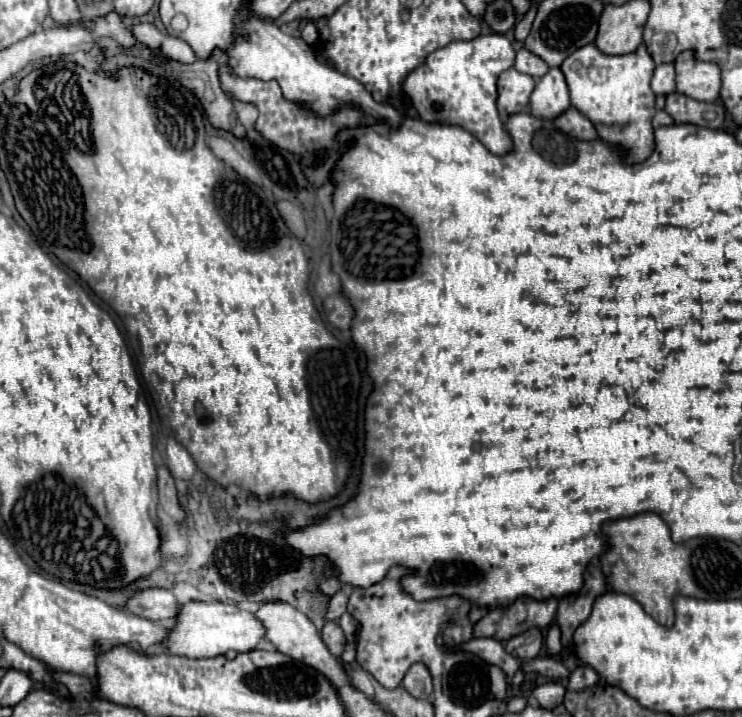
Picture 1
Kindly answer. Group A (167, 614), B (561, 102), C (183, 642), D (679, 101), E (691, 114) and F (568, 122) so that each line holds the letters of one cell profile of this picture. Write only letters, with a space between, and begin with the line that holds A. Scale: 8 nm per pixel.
A
B
C
D E
F

